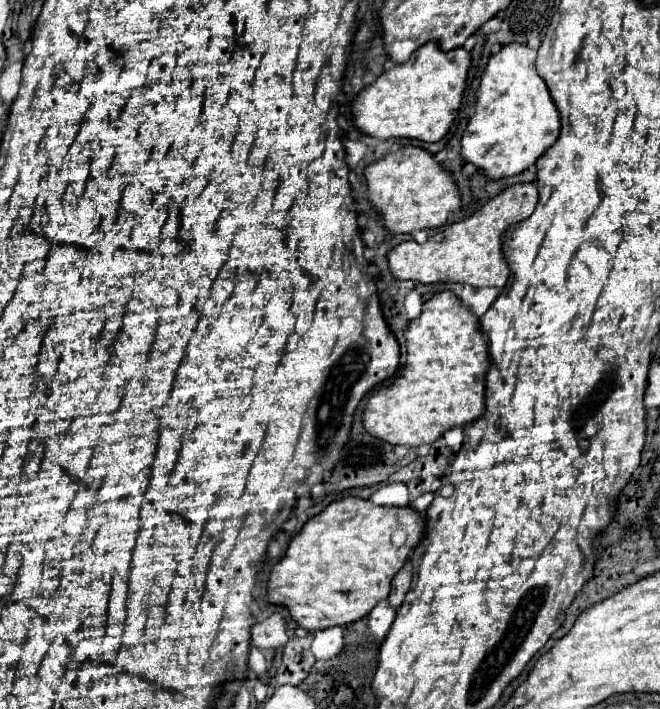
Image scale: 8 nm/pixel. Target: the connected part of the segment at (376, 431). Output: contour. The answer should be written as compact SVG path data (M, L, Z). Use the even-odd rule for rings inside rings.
M453 291L435 293L423 303L417 319L405 329L407 361L391 385L379 387L363 411L369 435L391 443L419 447L437 441L447 429L465 427L485 409L485 375L489 367L487 343L479 333L477 317L461 305Z

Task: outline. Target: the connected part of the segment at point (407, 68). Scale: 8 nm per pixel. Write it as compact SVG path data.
M425 43L403 65L381 73L369 87L365 87L353 101L353 119L361 133L375 139L419 139L435 143L445 137L453 119L457 117L471 55L459 47L449 53L441 51L437 43Z

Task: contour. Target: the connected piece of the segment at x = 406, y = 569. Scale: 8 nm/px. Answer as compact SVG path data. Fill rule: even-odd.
M407 559L407 563L403 565L403 569L393 577L393 583L391 583L389 601L391 601L391 605L395 609L403 603L403 597L409 591L409 585L411 585L411 577L413 577L413 567L411 567L411 561Z

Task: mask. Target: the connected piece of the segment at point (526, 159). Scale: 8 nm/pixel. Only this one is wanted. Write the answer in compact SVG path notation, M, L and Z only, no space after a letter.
M511 43L491 55L479 83L475 113L461 139L461 157L473 163L489 181L513 177L531 167L559 137L561 121L545 81L535 69L537 51Z

